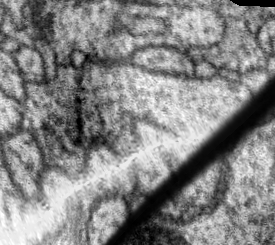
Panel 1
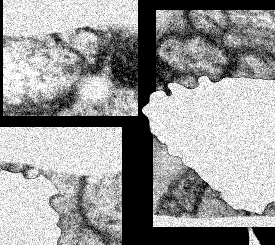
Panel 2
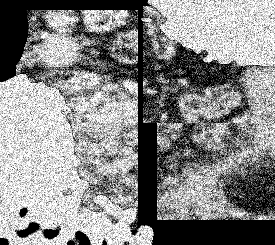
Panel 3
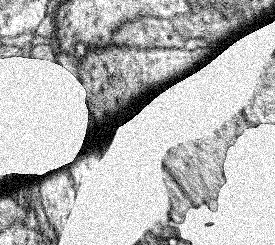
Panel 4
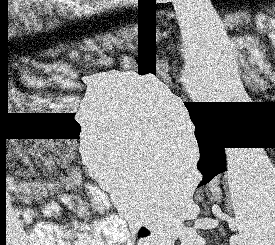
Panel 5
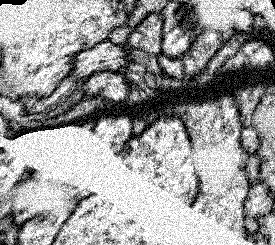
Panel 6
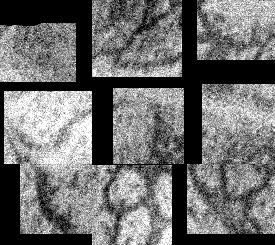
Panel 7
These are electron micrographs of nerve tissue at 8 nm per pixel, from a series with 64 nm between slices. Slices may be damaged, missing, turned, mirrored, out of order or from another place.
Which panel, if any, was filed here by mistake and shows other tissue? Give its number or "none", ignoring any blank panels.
3

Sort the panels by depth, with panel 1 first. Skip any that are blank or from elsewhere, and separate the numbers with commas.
1, 2, 4, 6, 7, 5

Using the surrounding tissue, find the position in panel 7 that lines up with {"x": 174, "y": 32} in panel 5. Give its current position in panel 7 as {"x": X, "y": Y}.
{"x": 143, "y": 172}

